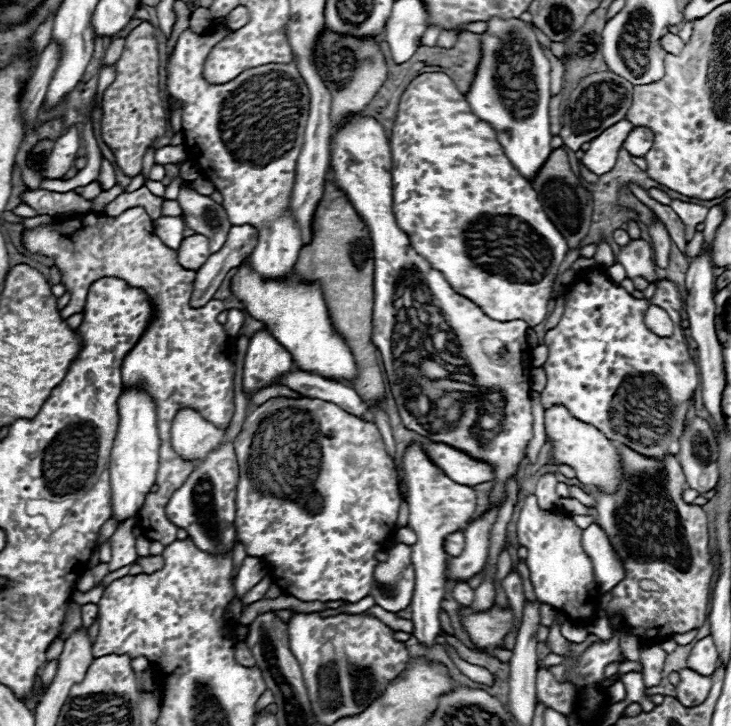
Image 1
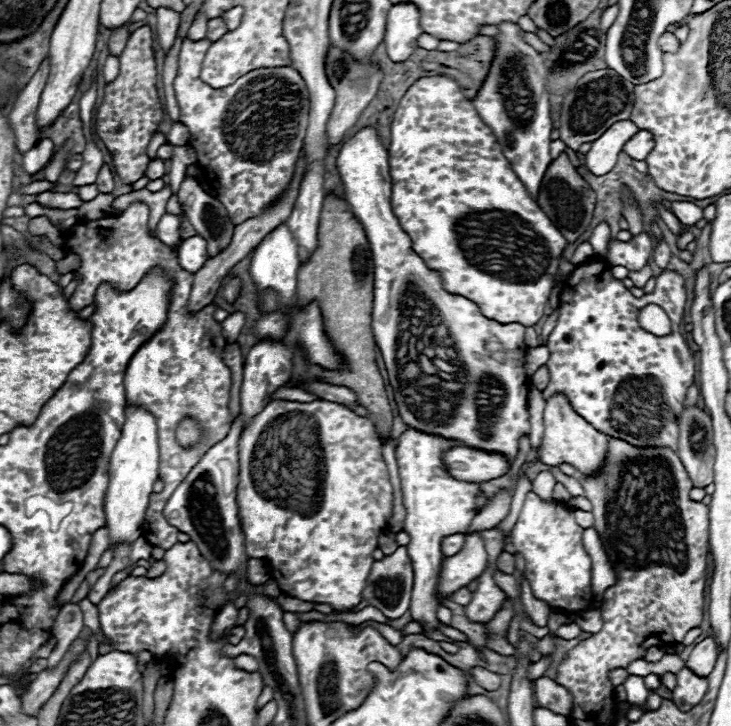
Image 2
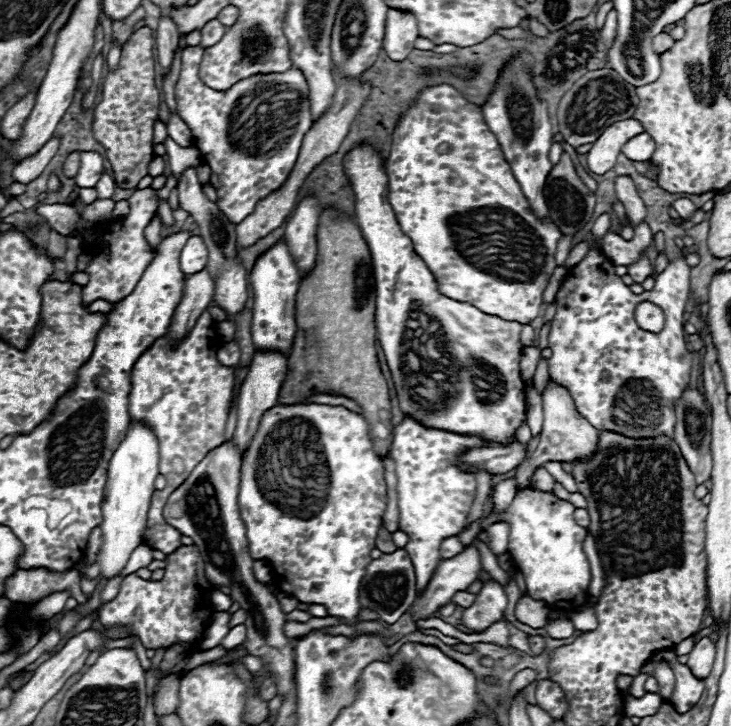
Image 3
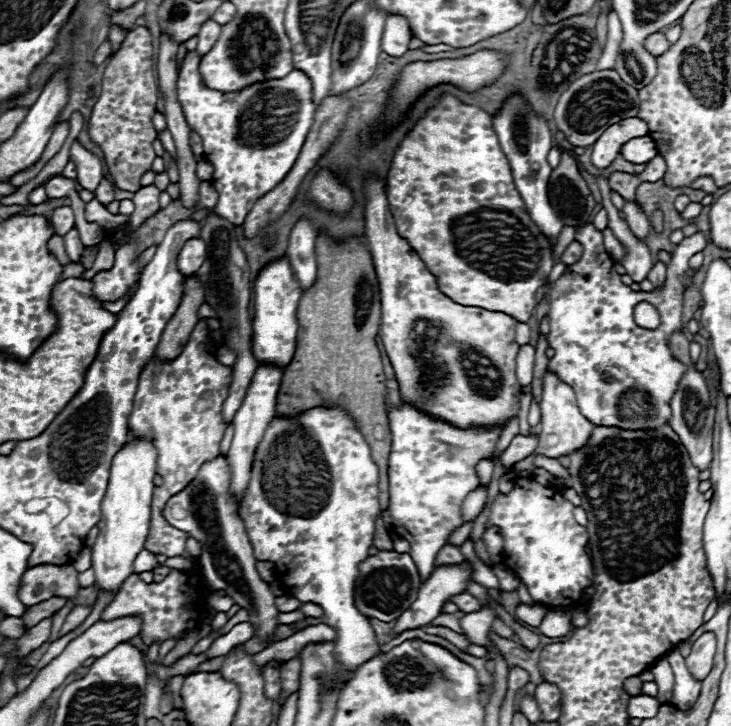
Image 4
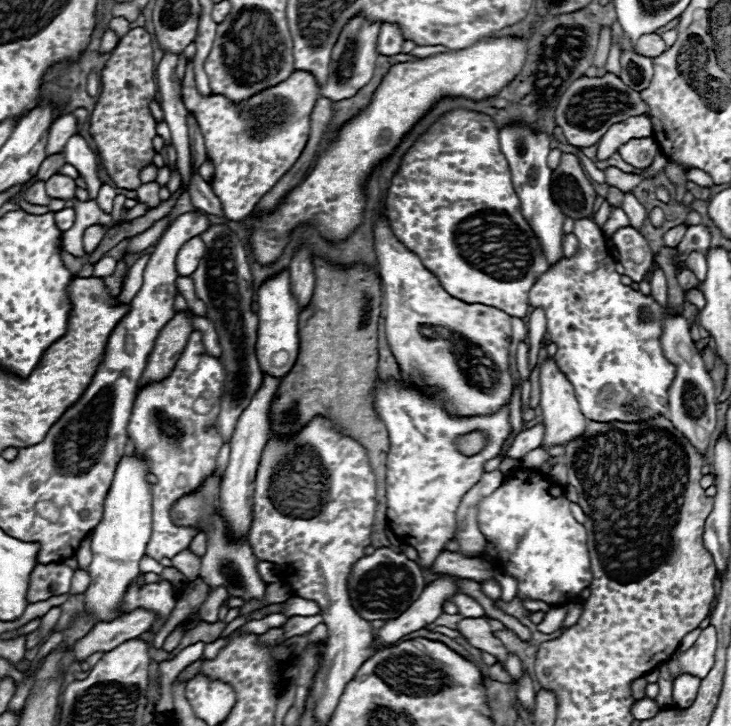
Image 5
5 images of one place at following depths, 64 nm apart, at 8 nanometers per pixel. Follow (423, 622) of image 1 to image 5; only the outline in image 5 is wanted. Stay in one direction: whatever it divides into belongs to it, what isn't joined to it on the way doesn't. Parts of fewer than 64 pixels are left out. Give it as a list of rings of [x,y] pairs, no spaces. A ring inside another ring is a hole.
[[[380,382],[378,384],[378,388],[376,388],[376,410],[378,410],[378,414],[380,414],[380,418],[384,420],[384,424],[386,424],[386,428],[388,428],[388,438],[390,438],[390,450],[388,450],[388,458],[386,458],[386,498],[388,498],[388,526],[390,526],[390,530],[404,542],[404,544],[410,544],[416,552],[418,552],[418,564],[424,568],[424,570],[428,570],[432,564],[434,564],[434,558],[444,550],[444,544],[454,536],[454,532],[456,532],[456,510],[458,510],[458,504],[460,504],[460,500],[462,500],[462,496],[474,486],[474,484],[478,484],[480,482],[480,478],[482,478],[482,464],[486,462],[486,460],[490,460],[490,458],[494,458],[494,456],[498,456],[498,452],[500,452],[500,446],[502,446],[502,442],[504,442],[504,438],[508,436],[508,432],[510,432],[510,422],[508,422],[508,406],[504,406],[500,412],[496,412],[496,414],[492,414],[492,416],[472,416],[472,418],[452,418],[440,404],[436,404],[436,402],[430,402],[428,398],[424,398],[422,394],[418,394],[416,390],[410,390],[410,388],[406,388],[402,382],[398,384],[398,386],[394,386],[394,382]],[[474,430],[478,430],[478,432],[482,432],[482,434],[486,434],[486,446],[478,452],[478,454],[474,454],[474,456],[466,456],[466,454],[462,454],[460,450],[458,450],[458,446],[456,446],[456,438],[460,438],[460,436],[464,436],[464,434],[470,434],[470,432],[474,432]]]

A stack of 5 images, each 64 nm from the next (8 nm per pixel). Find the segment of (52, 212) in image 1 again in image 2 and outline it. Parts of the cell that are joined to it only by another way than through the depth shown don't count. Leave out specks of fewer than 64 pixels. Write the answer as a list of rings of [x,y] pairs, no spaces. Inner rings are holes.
[[[40,192],[36,196],[36,204],[56,210],[78,210],[84,200],[76,192]]]

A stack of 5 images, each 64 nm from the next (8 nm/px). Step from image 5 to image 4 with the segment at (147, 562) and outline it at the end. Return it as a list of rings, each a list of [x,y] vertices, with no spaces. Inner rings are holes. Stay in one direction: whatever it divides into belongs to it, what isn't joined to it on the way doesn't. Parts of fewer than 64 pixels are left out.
[[[144,548],[144,550],[140,550],[140,552],[138,552],[138,558],[134,560],[132,570],[134,570],[136,574],[140,574],[140,572],[146,572],[146,570],[154,570],[154,568],[156,568],[156,564],[158,564],[156,556],[154,556],[154,554],[150,554],[150,552]]]

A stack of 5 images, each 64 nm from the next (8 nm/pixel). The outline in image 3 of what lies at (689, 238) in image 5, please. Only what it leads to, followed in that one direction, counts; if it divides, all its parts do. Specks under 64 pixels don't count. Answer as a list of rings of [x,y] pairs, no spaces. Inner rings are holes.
[[[592,234],[586,236],[586,242],[590,244],[590,252],[580,264],[568,270],[556,294],[556,314],[548,336],[548,348],[552,350],[552,356],[548,358],[550,380],[570,390],[576,410],[600,432],[614,430],[616,434],[626,434],[628,438],[674,438],[676,402],[688,386],[692,372],[692,354],[684,340],[684,308],[690,288],[690,268],[684,262],[684,254],[696,252],[696,246],[682,248],[680,258],[670,262],[668,268],[656,276],[654,290],[634,294],[622,278],[614,274],[614,264],[602,254],[600,248],[594,246]],[[640,302],[652,302],[664,310],[666,326],[662,332],[652,334],[636,326],[634,310]]]

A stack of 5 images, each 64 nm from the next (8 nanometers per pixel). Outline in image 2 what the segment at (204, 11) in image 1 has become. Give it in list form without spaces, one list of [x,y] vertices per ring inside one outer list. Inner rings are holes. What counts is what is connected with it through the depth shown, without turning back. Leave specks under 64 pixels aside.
[[[198,14],[196,20],[192,22],[192,26],[188,28],[188,36],[192,40],[200,40],[206,36],[206,28],[208,28],[208,18],[204,14]]]

